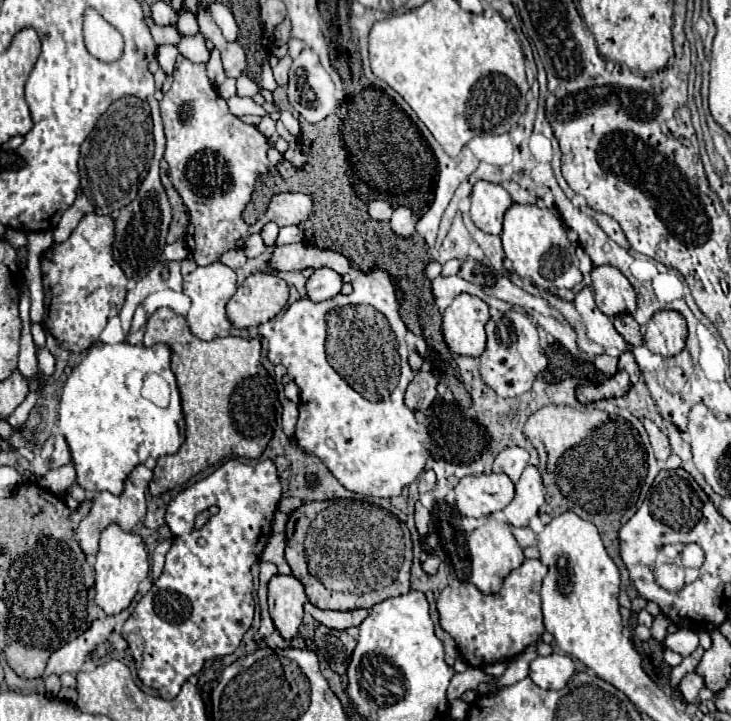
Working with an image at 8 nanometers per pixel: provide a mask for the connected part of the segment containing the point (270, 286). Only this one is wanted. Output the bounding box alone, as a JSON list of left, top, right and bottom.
[227,272,289,328]

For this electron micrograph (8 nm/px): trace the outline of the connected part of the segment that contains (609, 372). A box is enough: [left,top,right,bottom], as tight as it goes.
[595,354,617,376]

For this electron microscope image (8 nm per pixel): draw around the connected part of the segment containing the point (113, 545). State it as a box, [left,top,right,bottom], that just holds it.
[95,524,149,616]

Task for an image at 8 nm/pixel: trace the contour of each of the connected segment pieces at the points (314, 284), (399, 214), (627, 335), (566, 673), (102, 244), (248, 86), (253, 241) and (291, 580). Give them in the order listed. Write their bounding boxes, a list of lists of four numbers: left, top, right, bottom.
[[305,268,343,302],[389,206,415,238],[613,314,643,346],[529,654,575,690],[41,214,127,350],[237,74,259,98],[243,234,267,258],[269,576,307,640]]

